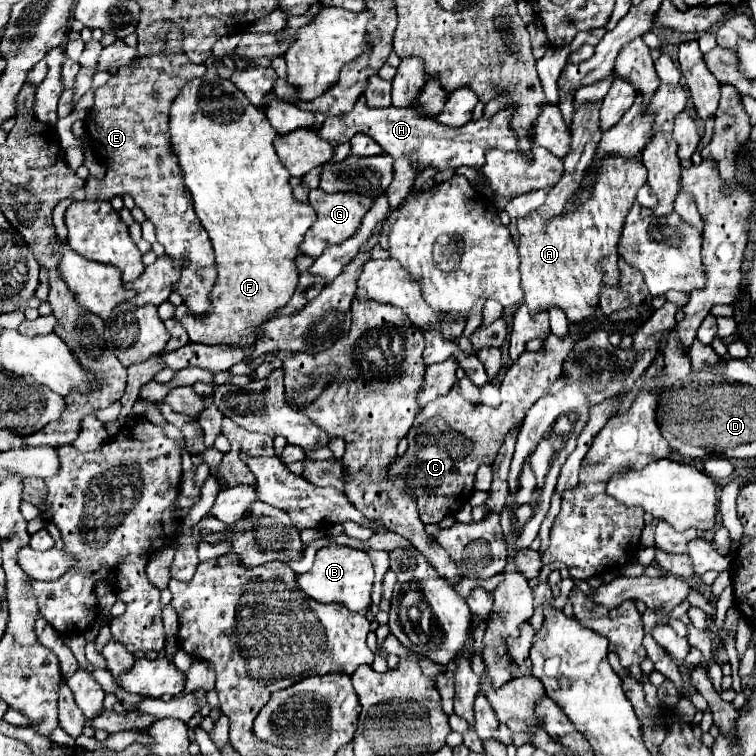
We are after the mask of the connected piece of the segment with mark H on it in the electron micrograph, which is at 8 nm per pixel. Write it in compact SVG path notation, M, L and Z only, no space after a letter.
M364 96L358 98L350 114L342 118L326 118L326 124L322 126L318 136L328 140L330 144L340 144L340 142L350 142L350 138L358 132L374 138L384 148L384 152L388 152L392 158L406 156L406 158L418 160L422 170L428 166L434 166L438 172L448 168L460 168L460 166L480 170L484 166L484 156L488 150L502 148L502 150L514 152L518 148L516 132L510 130L508 110L500 110L492 118L482 116L478 120L470 120L460 128L450 128L438 122L432 122L430 118L422 118L416 110L400 110L396 106L372 108L366 104Z

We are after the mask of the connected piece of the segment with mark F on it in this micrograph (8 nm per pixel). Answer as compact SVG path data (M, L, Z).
M218 64L208 68L202 78L186 84L170 108L172 146L180 160L186 188L192 192L194 210L210 234L218 266L218 278L210 292L210 312L194 318L186 306L178 306L174 318L182 322L192 342L238 346L250 352L252 344L256 344L254 340L260 336L260 326L274 318L276 310L284 308L298 288L300 272L294 260L300 254L304 234L316 220L316 212L310 204L294 200L292 186L288 184L290 174L274 152L272 140L276 130L270 126L266 114L252 106L230 80L218 78L216 68Z

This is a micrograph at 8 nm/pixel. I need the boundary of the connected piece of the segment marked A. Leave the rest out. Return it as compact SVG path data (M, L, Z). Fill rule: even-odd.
M620 156L604 158L596 162L596 182L592 186L592 198L582 204L574 206L572 212L562 212L560 216L552 218L550 222L544 222L544 218L538 212L528 214L526 218L518 220L518 232L520 232L520 274L522 274L522 290L524 290L524 302L530 310L530 314L548 312L550 308L564 310L568 322L572 326L588 324L598 314L598 300L600 300L600 288L606 284L610 288L620 286L620 270L618 270L618 242L622 234L622 226L626 220L628 210L636 204L636 192L640 186L646 184L646 168L636 158L624 160Z

